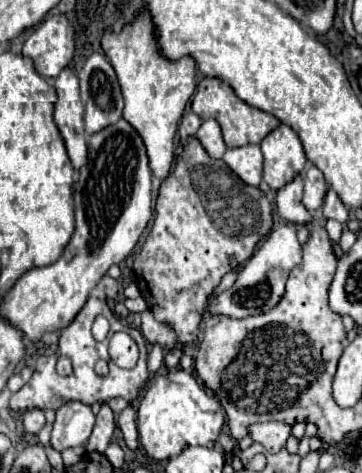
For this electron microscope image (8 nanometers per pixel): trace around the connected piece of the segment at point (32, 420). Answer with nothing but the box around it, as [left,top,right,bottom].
[23,408,45,434]

